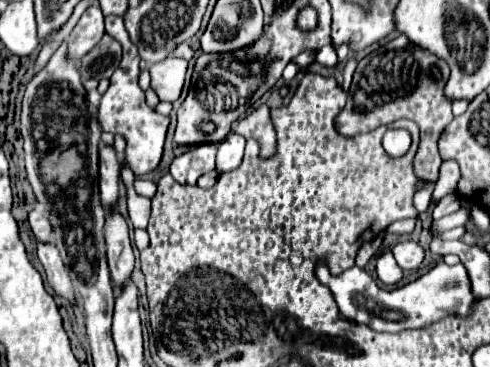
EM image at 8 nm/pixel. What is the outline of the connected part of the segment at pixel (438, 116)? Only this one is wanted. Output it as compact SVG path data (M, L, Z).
M397 36L395 40L383 44L381 48L369 52L365 58L359 60L345 110L337 118L337 130L341 134L343 130L371 132L381 124L389 124L399 118L413 120L421 132L417 154L413 158L413 170L419 178L435 182L441 166L437 140L443 128L453 120L451 102L443 96L447 78L449 66L445 60L429 54L427 50L421 50L419 46L413 46L411 42L407 42L405 36Z

